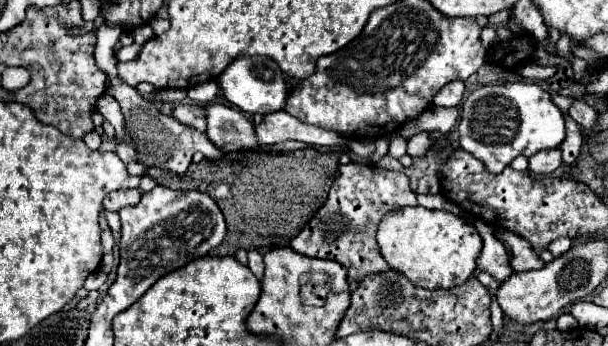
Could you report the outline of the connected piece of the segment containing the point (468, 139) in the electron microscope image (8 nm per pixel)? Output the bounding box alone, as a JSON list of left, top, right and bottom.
[459,83,565,173]

